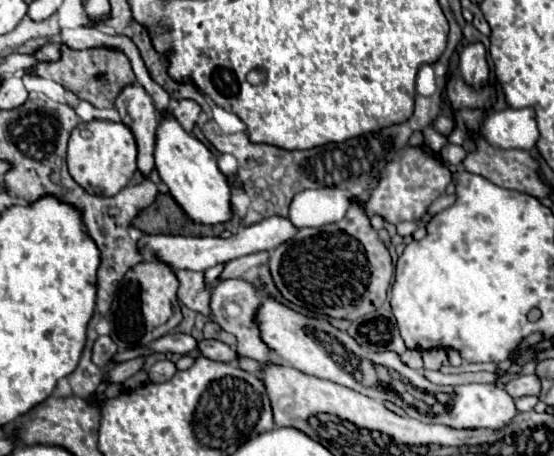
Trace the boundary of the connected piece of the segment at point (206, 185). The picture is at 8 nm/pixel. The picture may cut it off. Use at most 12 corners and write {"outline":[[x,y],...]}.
{"outline":[[169,112],[155,168],[193,222],[231,218],[215,154]]}

